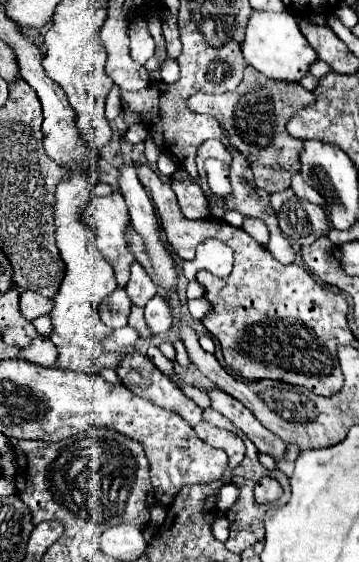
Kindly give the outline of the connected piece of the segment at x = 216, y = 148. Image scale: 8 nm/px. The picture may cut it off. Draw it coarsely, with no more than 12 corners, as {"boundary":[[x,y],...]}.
{"boundary":[[217,139],[205,141],[197,151],[201,183],[207,179],[203,163],[209,157],[231,165],[229,149]]}

